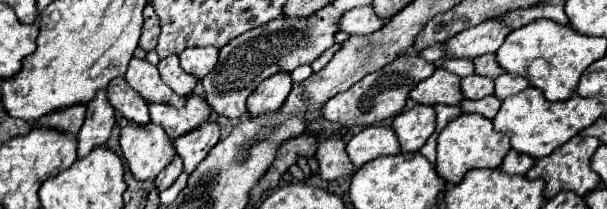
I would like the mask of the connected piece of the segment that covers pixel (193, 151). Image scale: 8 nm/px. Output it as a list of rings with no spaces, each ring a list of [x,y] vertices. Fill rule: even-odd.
[[[212,120],[176,138],[174,148],[178,156],[184,160],[184,172],[192,174],[196,166],[208,156],[208,152],[218,144],[218,140],[220,140],[220,126],[218,122],[212,122]]]

